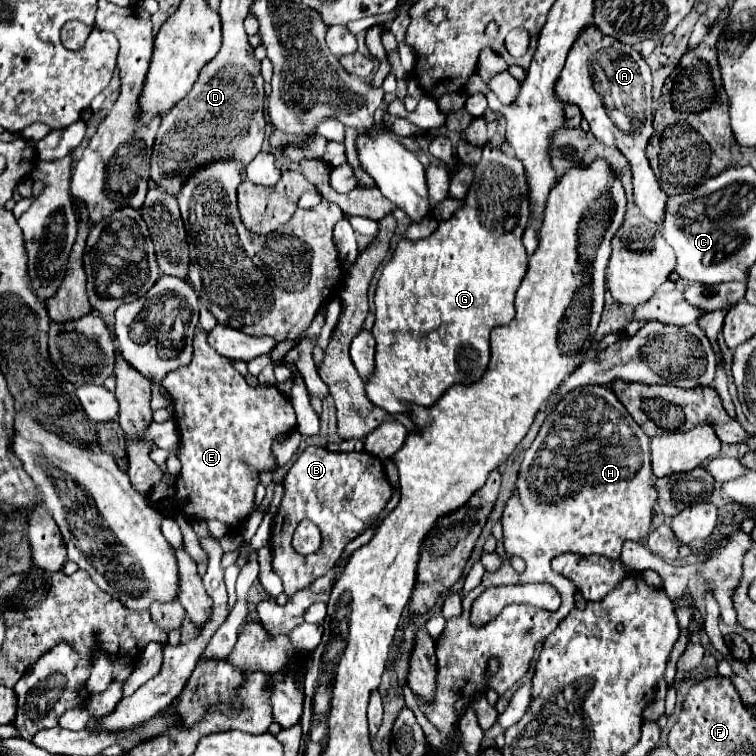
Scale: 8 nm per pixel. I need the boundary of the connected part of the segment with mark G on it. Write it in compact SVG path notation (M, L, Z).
M486 145L480 163L474 165L474 181L468 189L464 205L448 221L442 221L438 225L436 233L432 233L428 239L422 239L422 241L416 241L416 243L412 243L408 239L402 239L398 243L398 247L394 249L392 259L382 269L382 277L378 281L378 289L376 289L376 297L374 297L376 323L372 327L372 335L376 339L376 367L372 371L372 379L368 379L368 383L366 383L366 397L370 399L372 405L382 407L384 411L388 411L392 415L402 413L402 403L432 407L452 385L472 385L472 383L480 381L480 377L486 373L488 363L490 363L490 345L488 345L490 331L498 325L510 323L516 315L514 295L516 295L516 289L520 287L520 283L526 275L526 269L528 269L528 255L526 255L526 249L522 245L522 233L526 229L528 217L530 217L530 201L528 201L528 185L526 185L522 163L514 157L504 155L498 147L490 149L490 145Z

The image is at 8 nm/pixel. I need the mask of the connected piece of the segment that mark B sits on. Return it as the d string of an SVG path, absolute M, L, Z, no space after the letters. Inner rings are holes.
M320 445L304 449L284 477L284 497L282 497L278 513L272 521L272 535L270 535L272 569L282 579L286 595L292 597L296 591L312 585L320 575L328 573L336 565L336 561L340 559L344 547L374 523L376 515L380 515L380 511L390 501L390 497L392 497L392 485L388 483L388 479L384 475L382 461L376 459L374 455L370 455L366 451L360 451L360 453L356 453L356 451L352 451L352 453L348 453L348 451L328 451L326 447L320 447ZM302 519L310 519L312 523L316 523L320 533L322 533L322 547L316 553L306 555L306 557L298 555L292 549L292 533Z

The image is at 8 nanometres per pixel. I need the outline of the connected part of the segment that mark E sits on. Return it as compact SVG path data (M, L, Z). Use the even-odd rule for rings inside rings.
M198 325L194 335L194 353L192 361L176 371L170 371L162 387L170 393L174 405L174 419L180 427L182 443L178 451L178 459L182 463L182 471L176 479L176 499L186 515L196 519L218 519L228 525L230 531L236 531L248 515L254 511L254 489L258 485L260 471L276 471L276 459L270 451L272 441L280 435L286 435L296 429L296 413L290 399L280 393L274 385L258 385L250 387L246 379L232 367L230 359L224 355L216 355L212 347L208 347L206 331Z

